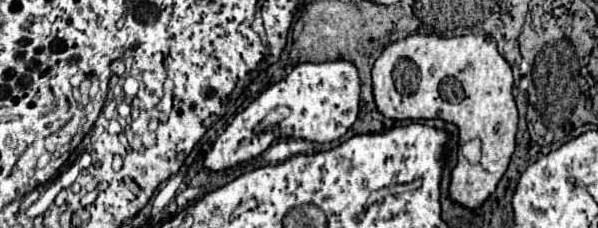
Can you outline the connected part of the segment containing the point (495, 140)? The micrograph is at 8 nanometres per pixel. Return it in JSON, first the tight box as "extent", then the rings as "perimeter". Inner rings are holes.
{"extent":[373,34,517,208],"perimeter":[[[409,34],[409,38],[389,44],[373,66],[373,94],[377,108],[387,118],[397,120],[429,120],[441,118],[453,122],[459,128],[461,140],[481,140],[483,156],[479,164],[469,164],[465,158],[459,158],[457,166],[451,172],[451,200],[467,208],[479,208],[493,192],[501,176],[509,166],[509,158],[515,150],[517,134],[517,104],[513,98],[513,72],[509,62],[499,54],[497,42],[489,36],[455,36],[443,38],[437,34]]]}

